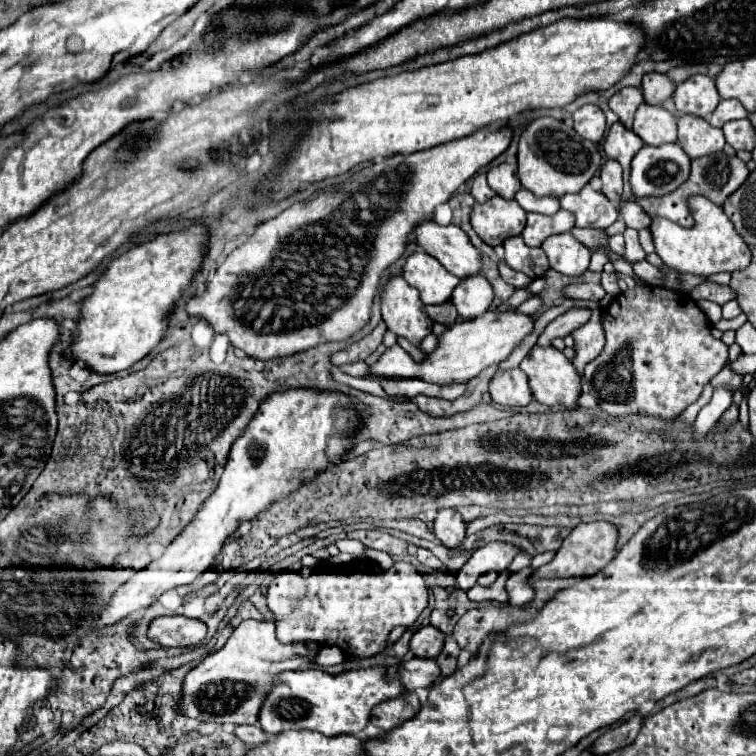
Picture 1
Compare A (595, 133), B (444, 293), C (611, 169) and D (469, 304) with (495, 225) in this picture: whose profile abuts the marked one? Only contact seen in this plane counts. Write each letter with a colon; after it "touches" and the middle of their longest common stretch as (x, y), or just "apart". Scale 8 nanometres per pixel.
A: apart
B: apart
C: apart
D: apart

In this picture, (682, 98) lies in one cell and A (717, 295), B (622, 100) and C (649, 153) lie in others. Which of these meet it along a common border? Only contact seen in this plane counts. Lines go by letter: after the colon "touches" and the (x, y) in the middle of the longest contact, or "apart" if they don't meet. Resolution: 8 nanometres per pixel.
A: apart
B: apart
C: apart

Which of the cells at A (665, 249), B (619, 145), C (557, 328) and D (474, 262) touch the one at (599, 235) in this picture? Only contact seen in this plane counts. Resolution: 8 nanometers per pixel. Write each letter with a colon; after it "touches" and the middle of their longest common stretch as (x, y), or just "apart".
A: apart
B: apart
C: apart
D: apart

